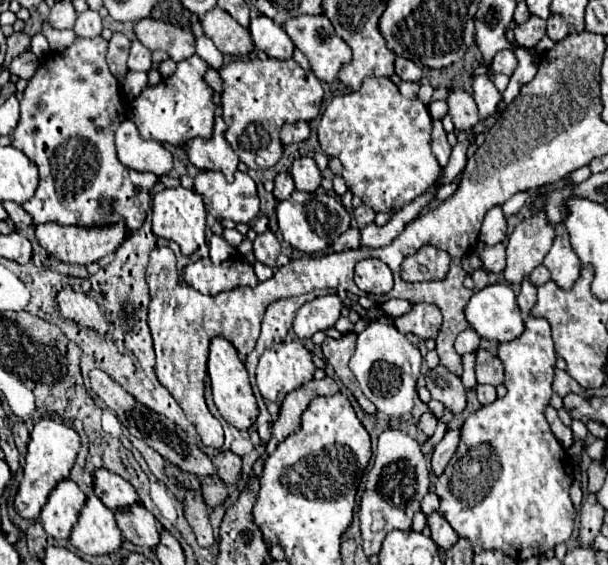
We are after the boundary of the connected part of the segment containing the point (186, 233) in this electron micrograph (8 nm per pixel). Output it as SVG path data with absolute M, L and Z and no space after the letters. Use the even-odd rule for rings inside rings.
M163 189L153 197L153 235L175 241L181 247L183 255L195 253L203 243L206 243L206 216L203 197L191 189Z

